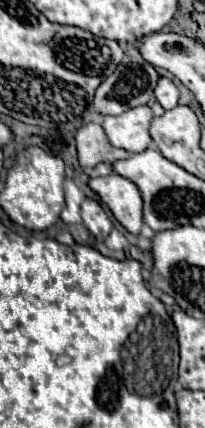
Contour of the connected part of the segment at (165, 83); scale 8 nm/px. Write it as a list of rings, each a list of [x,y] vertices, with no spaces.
[[[161,76],[161,78],[157,80],[155,96],[157,96],[157,102],[159,102],[165,110],[171,110],[171,108],[175,108],[175,106],[177,106],[177,100],[179,100],[179,90],[177,90],[177,86],[175,86],[169,78]]]

